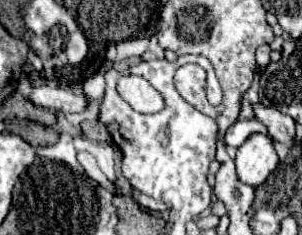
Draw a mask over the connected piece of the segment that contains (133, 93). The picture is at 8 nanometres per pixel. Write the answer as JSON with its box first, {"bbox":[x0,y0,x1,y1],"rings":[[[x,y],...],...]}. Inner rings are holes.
{"bbox":[117,75,163,113],"rings":[[[135,75],[121,77],[117,81],[117,91],[123,99],[127,99],[129,105],[147,109],[147,113],[157,113],[163,107],[163,99],[161,99],[159,91],[155,87],[151,87],[151,83],[147,79],[141,79]]]}

